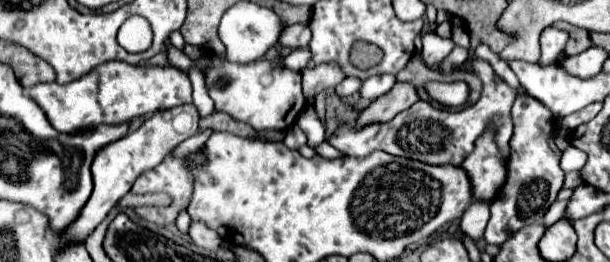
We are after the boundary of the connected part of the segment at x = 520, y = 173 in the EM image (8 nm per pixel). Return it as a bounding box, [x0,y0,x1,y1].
[484,94,564,244]

